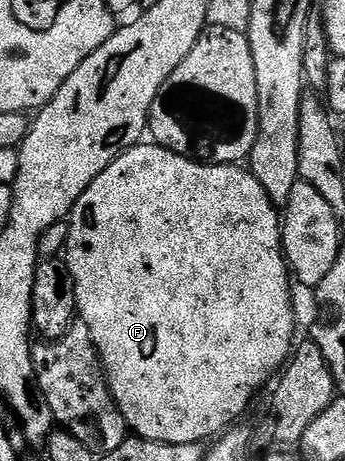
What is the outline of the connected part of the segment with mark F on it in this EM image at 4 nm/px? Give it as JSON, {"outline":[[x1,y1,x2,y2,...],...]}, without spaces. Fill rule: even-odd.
{"outline":[[141,142,132,148,128,148,122,156,115,158,115,162,111,162,111,166,107,166,107,170,103,170,103,174,99,174,99,178,95,178,95,182,91,182,91,186,87,186,87,190,83,190,79,202,75,202,72,212,67,217,69,237,65,243,63,261,66,267,69,268,71,278,74,280,75,298,77,299,76,315,87,326,87,330,91,330,91,338,97,347,97,356,101,359,101,366,105,370,105,379,109,381,109,389,113,395,113,400,117,404,117,409,123,414,126,425,132,431,134,428,137,431,134,433,143,440,167,442,168,444,199,444,224,433,236,421,233,419,244,412,245,406,252,400,253,395,269,379,272,381,284,369,295,347,295,339,293,340,295,305,292,296,291,273,288,264,285,262,285,249,281,246,281,221,283,216,278,205,274,204,267,194,267,190,263,190,263,186,259,186,259,178,255,178,252,172,244,167,235,164,207,164,200,160,175,154,169,148,163,148,156,142,145,143]]}

